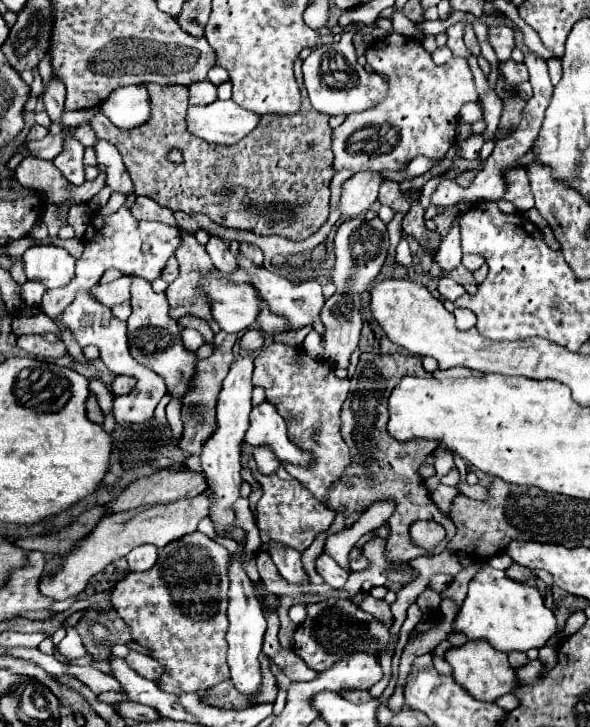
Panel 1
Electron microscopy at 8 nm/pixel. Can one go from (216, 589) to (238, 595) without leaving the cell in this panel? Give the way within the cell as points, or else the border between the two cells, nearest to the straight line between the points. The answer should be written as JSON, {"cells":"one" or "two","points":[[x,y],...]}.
{"cells":"two","points":[[230,675],[230,667],[226,660],[228,651],[226,634],[228,631],[228,590],[230,587],[228,566],[232,556]]}

